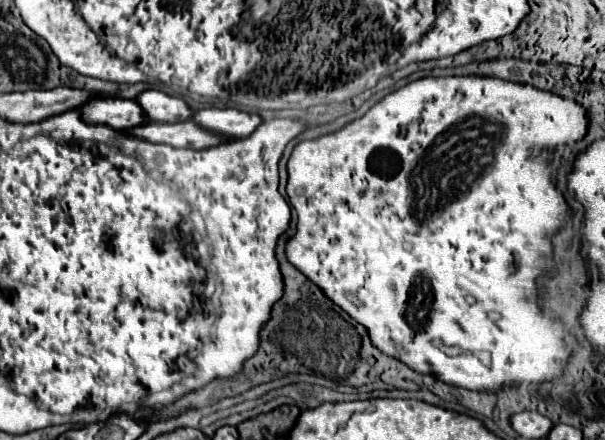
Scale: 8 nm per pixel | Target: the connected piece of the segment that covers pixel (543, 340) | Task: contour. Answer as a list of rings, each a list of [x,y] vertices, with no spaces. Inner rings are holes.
[[[426,77],[426,79],[418,79],[418,81],[412,81],[408,83],[406,87],[386,95],[380,103],[376,103],[362,119],[358,121],[352,121],[348,125],[344,125],[340,131],[332,133],[332,135],[324,135],[316,141],[302,141],[300,145],[294,147],[292,151],[292,157],[288,161],[288,187],[286,187],[286,193],[288,193],[288,199],[290,199],[290,205],[298,211],[298,233],[286,243],[286,255],[288,255],[288,261],[300,269],[310,281],[314,281],[336,305],[340,305],[352,319],[356,319],[358,323],[362,323],[364,327],[368,327],[368,333],[370,333],[370,339],[372,343],[388,353],[390,357],[396,357],[400,361],[404,361],[408,367],[412,367],[414,371],[418,373],[432,373],[436,375],[438,379],[450,383],[450,385],[462,385],[466,389],[474,389],[474,391],[500,391],[504,385],[514,385],[514,383],[542,383],[542,381],[552,381],[560,375],[560,369],[564,365],[564,359],[568,357],[568,349],[566,349],[566,343],[562,341],[566,331],[562,327],[560,321],[550,321],[542,315],[542,311],[538,309],[538,305],[532,301],[532,297],[536,295],[536,277],[540,275],[550,275],[550,271],[554,269],[554,261],[550,259],[552,257],[552,245],[548,241],[546,245],[546,239],[548,235],[556,233],[558,229],[566,227],[568,219],[570,219],[570,209],[566,207],[564,199],[560,197],[560,193],[556,191],[554,187],[554,181],[552,181],[552,173],[554,173],[554,163],[552,163],[552,155],[546,153],[548,149],[552,147],[560,147],[560,145],[566,145],[566,143],[574,143],[578,139],[582,139],[588,131],[588,115],[586,115],[586,109],[582,105],[578,105],[576,101],[570,101],[570,99],[562,99],[554,93],[548,93],[548,91],[540,91],[536,87],[530,87],[530,85],[520,85],[520,83],[510,83],[510,81],[500,81],[500,79],[494,79],[494,77]]]

